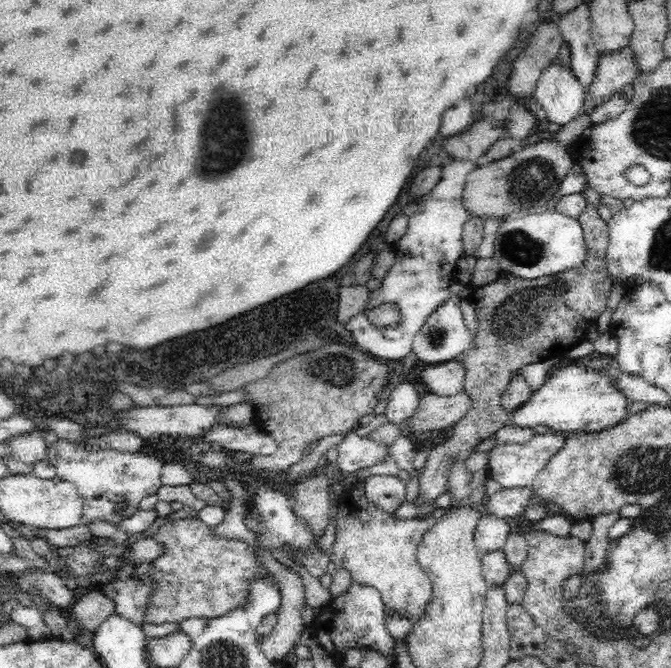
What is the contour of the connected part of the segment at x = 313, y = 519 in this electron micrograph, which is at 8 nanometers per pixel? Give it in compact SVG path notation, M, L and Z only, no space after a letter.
M330 470L322 474L310 474L302 482L294 484L292 490L296 494L296 514L306 518L314 536L320 540L328 526L328 512L332 508L332 498L328 486L332 484Z

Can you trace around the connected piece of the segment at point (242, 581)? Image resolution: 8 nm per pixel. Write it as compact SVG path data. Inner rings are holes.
M176 520L162 524L152 536L164 544L166 552L156 558L150 576L156 588L150 594L144 620L148 624L184 622L188 618L218 618L248 602L248 590L256 576L268 576L270 570L258 564L256 552L244 540L228 540L214 534L214 528L198 520Z

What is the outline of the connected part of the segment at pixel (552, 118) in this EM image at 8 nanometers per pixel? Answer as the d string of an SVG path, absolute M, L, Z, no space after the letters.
M556 62L538 78L534 98L546 110L546 122L564 126L582 114L586 88L568 66Z

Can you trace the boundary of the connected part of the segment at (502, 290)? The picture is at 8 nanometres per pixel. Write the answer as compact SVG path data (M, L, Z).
M590 194L586 196L588 204L578 220L584 230L588 254L580 268L536 280L522 280L510 272L502 272L496 282L474 290L472 296L466 298L478 314L480 328L470 350L460 354L456 362L466 366L464 392L470 394L472 406L466 416L450 428L450 440L442 442L428 454L428 462L424 464L420 476L418 498L414 502L404 502L398 510L394 510L396 520L430 516L436 510L436 498L448 490L450 466L458 460L468 460L472 450L482 440L494 436L500 428L510 424L510 416L502 408L502 394L512 380L512 372L532 362L554 358L560 360L576 344L590 338L590 330L596 326L598 316L608 310L608 300L612 294L612 276L606 268L606 250L610 246L608 224L596 210L596 198Z

